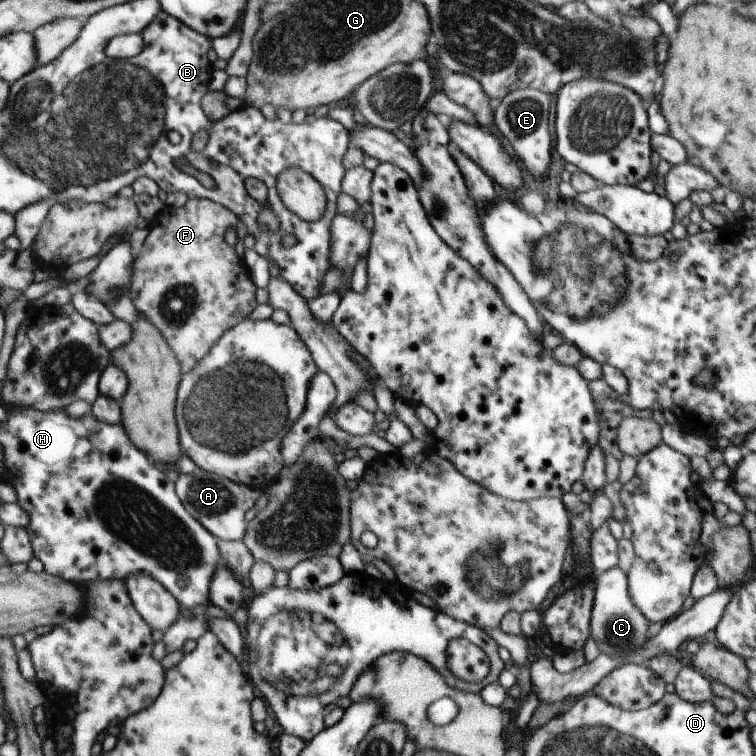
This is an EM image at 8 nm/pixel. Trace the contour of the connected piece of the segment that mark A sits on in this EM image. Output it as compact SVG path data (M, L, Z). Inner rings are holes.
M198 467L191 474L178 474L174 479L176 494L183 501L185 511L201 523L205 530L211 532L217 541L242 541L245 529L243 514L254 506L254 502L263 492L251 489L240 483L233 484L231 480L214 473L203 471Z

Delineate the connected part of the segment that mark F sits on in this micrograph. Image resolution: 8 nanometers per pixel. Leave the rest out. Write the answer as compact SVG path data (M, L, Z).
M188 199L181 208L168 207L159 214L139 258L134 258L130 298L140 313L149 318L165 336L173 355L180 362L181 373L189 373L195 368L221 334L233 324L241 323L241 318L247 318L257 306L253 298L255 286L249 280L241 258L223 240L227 226L235 230L237 223L237 216L221 204L207 199Z

